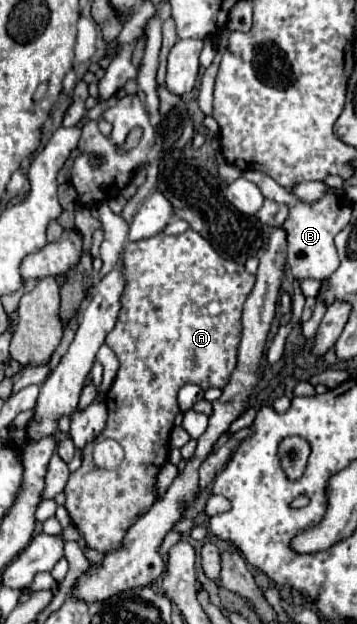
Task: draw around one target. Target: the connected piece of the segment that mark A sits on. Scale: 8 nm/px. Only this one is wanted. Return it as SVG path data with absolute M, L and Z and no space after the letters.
M186 230L184 234L178 234L178 236L168 236L164 232L156 234L154 238L146 238L146 240L138 240L138 242L128 242L126 248L124 248L124 276L126 276L126 294L122 296L122 310L120 310L120 318L118 318L118 324L116 328L106 336L106 346L110 346L110 350L118 356L118 362L120 362L120 368L118 368L118 374L116 374L116 380L112 384L112 388L108 390L108 398L106 398L106 406L108 406L108 422L106 422L106 428L102 430L100 438L112 438L112 440L118 440L124 448L124 460L122 464L112 470L112 472L104 472L100 470L98 466L94 466L92 462L92 454L88 454L88 446L84 448L84 462L82 466L70 474L70 480L64 488L66 492L66 510L70 512L70 518L74 522L74 526L80 530L80 534L86 538L86 542L90 544L90 548L96 548L104 554L108 552L114 552L122 546L122 540L128 532L128 528L142 516L146 514L146 510L156 502L158 498L158 492L156 492L156 482L158 482L158 472L160 468L166 464L168 460L168 452L170 452L170 430L174 426L174 418L178 414L178 390L184 386L184 384L198 384L202 390L208 390L210 386L218 386L222 388L226 382L228 382L228 376L230 376L230 370L234 370L234 362L236 362L236 350L238 350L238 338L240 338L240 314L242 314L242 304L246 300L246 294L250 294L252 286L254 286L254 276L246 272L244 266L236 264L236 262L230 262L230 260L224 260L196 230Z

